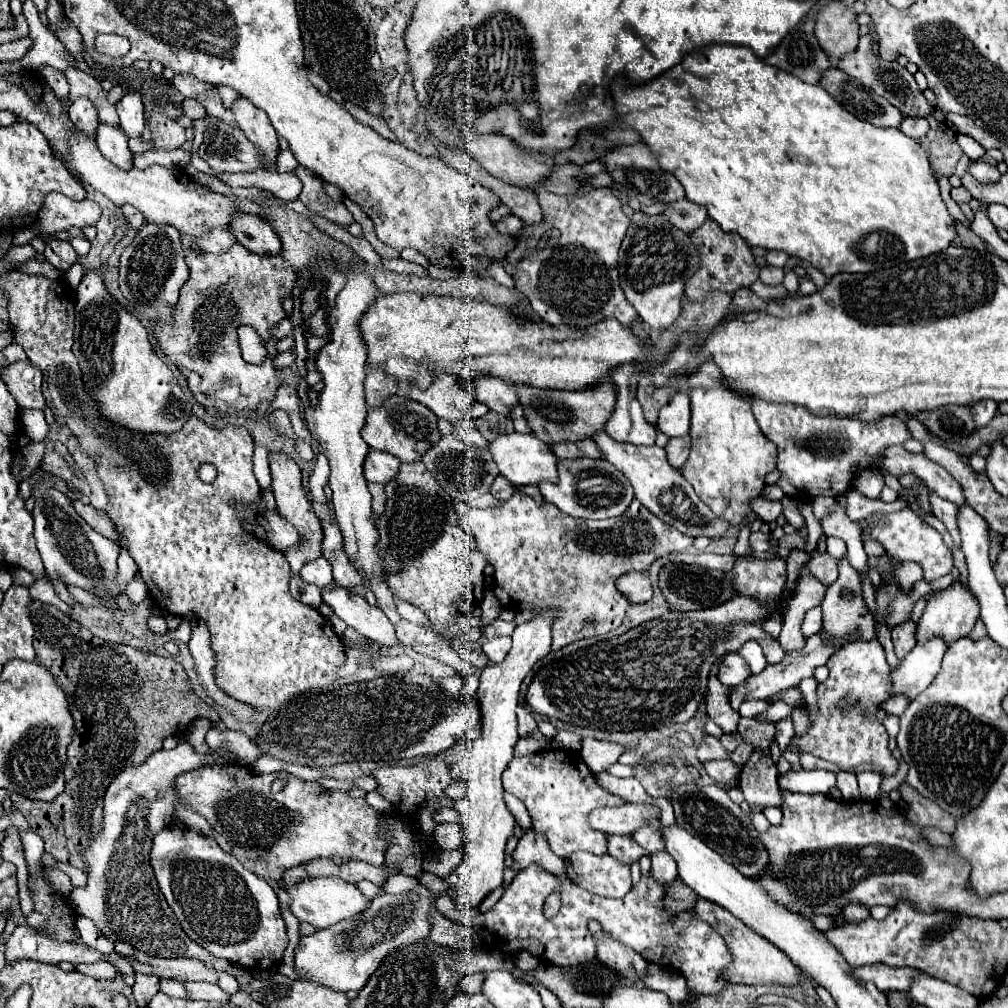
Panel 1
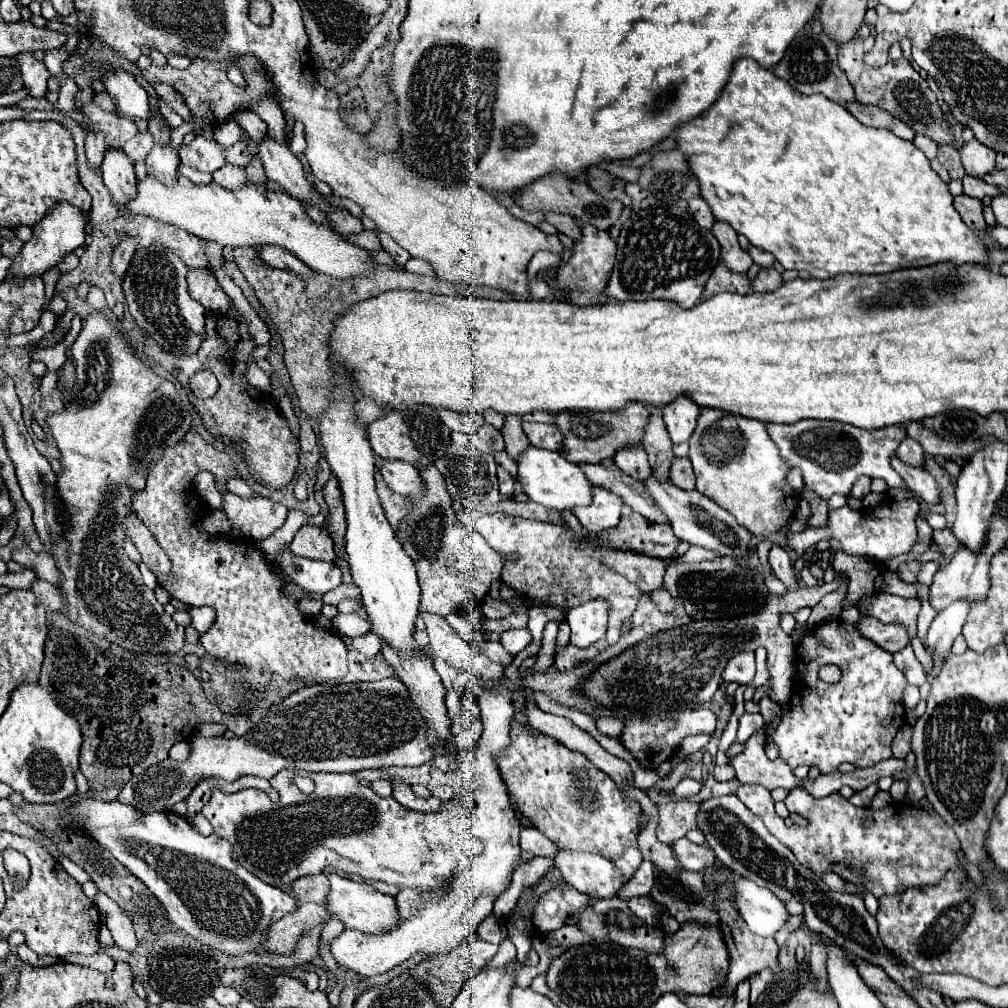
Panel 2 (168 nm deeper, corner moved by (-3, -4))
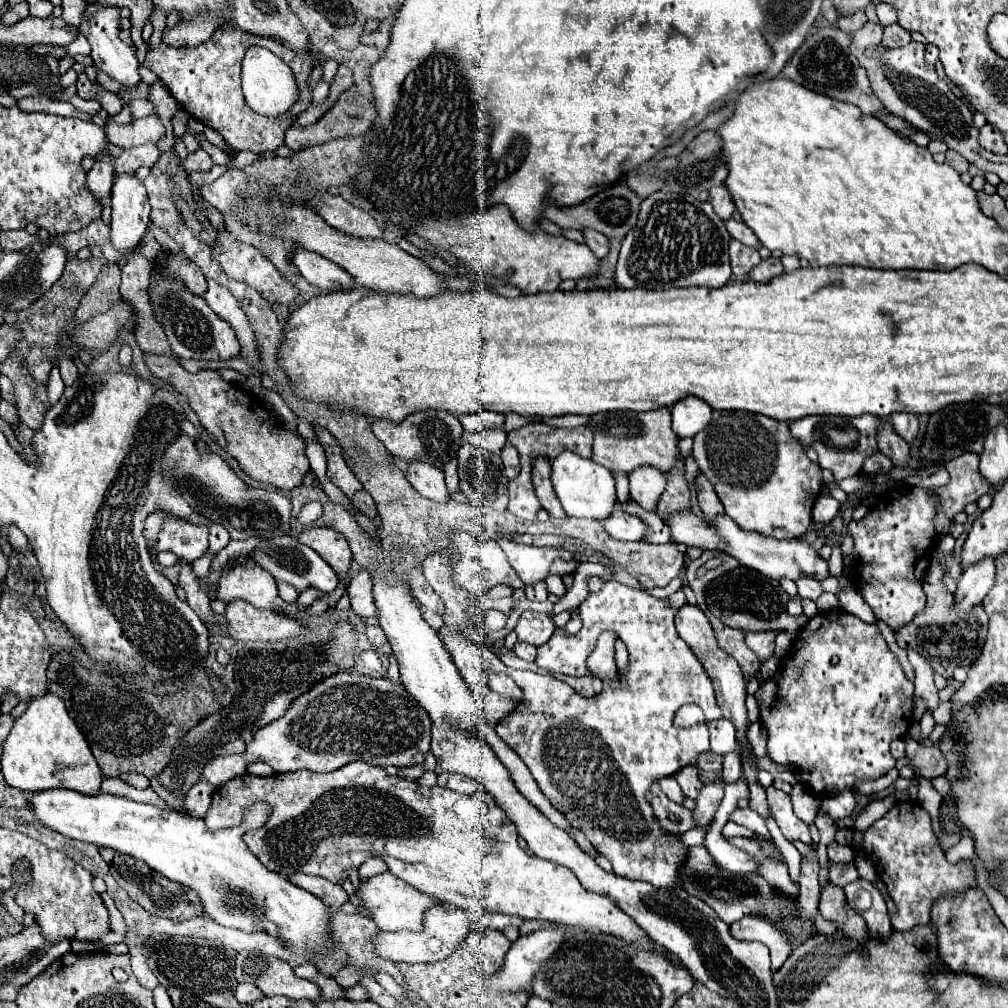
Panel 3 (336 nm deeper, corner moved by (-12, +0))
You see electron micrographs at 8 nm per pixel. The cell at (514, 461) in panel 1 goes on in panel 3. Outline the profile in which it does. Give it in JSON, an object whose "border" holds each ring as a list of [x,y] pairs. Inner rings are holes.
{"border":[[[564,451],[552,461],[552,483],[554,483],[554,491],[564,511],[570,517],[604,521],[612,515],[614,505],[618,501],[616,499],[616,481],[612,473],[606,467],[594,463],[592,459],[584,459],[572,451]]]}

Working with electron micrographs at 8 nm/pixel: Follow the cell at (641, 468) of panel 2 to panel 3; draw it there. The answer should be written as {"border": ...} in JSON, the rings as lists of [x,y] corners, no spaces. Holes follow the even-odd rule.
{"border":[[[640,467],[640,471],[630,473],[630,495],[644,511],[656,511],[664,489],[666,477],[654,467]]]}

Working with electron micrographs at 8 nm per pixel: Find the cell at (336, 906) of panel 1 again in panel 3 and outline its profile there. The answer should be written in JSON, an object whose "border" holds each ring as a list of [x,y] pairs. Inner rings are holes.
{"border":[[[384,871],[382,875],[370,877],[366,883],[362,883],[356,891],[356,895],[364,901],[364,907],[372,913],[372,921],[382,929],[382,931],[422,931],[424,929],[424,913],[428,907],[440,903],[436,897],[418,891],[416,887],[408,885],[406,881],[398,879],[390,871]]]}

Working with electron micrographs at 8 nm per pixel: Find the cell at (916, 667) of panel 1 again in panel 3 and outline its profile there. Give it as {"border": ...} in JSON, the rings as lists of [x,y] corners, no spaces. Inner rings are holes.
{"border":[[[992,557],[970,565],[958,583],[954,609],[970,611],[974,605],[982,603],[982,599],[994,585],[994,575],[996,575],[996,563]]]}

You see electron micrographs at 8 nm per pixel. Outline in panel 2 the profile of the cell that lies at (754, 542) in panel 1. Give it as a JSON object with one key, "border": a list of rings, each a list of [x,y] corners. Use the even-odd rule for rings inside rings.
{"border":[[[773,545],[767,559],[769,559],[771,569],[787,585],[787,589],[793,589],[795,587],[795,575],[793,575],[793,567],[791,567],[791,559],[789,559],[787,551],[777,547],[777,545]]]}

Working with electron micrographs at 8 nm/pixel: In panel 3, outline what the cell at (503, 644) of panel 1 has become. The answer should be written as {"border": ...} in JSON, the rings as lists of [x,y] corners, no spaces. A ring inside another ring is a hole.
{"border":[[[524,611],[514,631],[518,635],[518,641],[526,641],[526,643],[540,647],[552,637],[554,629],[556,625],[550,619],[550,615],[536,613],[536,611]]]}

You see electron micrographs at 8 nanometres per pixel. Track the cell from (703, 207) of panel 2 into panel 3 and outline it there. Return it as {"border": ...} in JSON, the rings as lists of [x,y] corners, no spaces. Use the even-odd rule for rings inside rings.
{"border":[[[726,185],[712,187],[712,189],[710,189],[710,195],[708,195],[708,201],[712,203],[714,211],[720,215],[722,221],[730,219],[732,213],[734,213],[734,209],[736,209],[736,207],[734,207],[734,201],[732,201],[728,189],[726,189]]]}

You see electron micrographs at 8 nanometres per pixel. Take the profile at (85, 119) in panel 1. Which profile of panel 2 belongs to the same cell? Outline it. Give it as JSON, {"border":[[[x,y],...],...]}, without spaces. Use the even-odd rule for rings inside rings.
{"border":[[[89,131],[85,137],[85,151],[87,151],[87,161],[93,169],[99,169],[103,155],[107,151],[105,135],[101,131]]]}

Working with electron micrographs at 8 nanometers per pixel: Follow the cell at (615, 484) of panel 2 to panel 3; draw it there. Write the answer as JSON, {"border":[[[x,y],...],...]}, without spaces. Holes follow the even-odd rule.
{"border":[[[678,513],[670,519],[668,523],[672,531],[672,541],[674,543],[684,543],[688,547],[698,547],[702,551],[716,551],[716,553],[726,553],[726,541],[710,527],[704,523],[700,517],[694,513]]]}

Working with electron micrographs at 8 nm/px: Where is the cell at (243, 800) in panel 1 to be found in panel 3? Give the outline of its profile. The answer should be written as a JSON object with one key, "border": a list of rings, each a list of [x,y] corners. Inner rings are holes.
{"border":[[[352,761],[336,771],[330,771],[330,773],[314,773],[314,771],[308,771],[308,769],[302,769],[302,771],[292,771],[292,773],[278,773],[278,775],[270,775],[270,777],[254,777],[254,775],[248,775],[244,773],[242,777],[234,777],[230,779],[228,783],[224,783],[222,787],[218,787],[212,795],[212,805],[204,817],[204,823],[210,831],[216,831],[220,827],[236,827],[240,825],[242,821],[242,815],[244,815],[244,809],[248,809],[254,801],[268,801],[270,805],[274,805],[274,811],[270,815],[270,819],[256,831],[248,831],[242,839],[244,843],[248,845],[248,849],[262,861],[262,865],[266,865],[266,869],[270,871],[276,871],[280,873],[282,877],[290,877],[292,873],[312,873],[312,875],[320,875],[320,877],[326,877],[330,881],[336,881],[336,883],[342,883],[344,879],[348,879],[348,869],[358,869],[368,857],[372,855],[378,855],[382,857],[386,863],[388,863],[388,869],[404,879],[406,883],[412,883],[416,889],[424,891],[424,893],[430,893],[434,897],[438,897],[442,903],[446,905],[456,905],[460,909],[470,909],[470,911],[478,911],[478,913],[502,913],[502,915],[520,915],[524,919],[542,919],[542,921],[550,921],[550,923],[562,923],[562,925],[570,925],[570,927],[582,927],[586,931],[590,929],[598,929],[598,931],[604,931],[608,935],[614,935],[622,941],[626,941],[628,945],[632,947],[640,947],[644,951],[662,951],[666,953],[668,957],[672,957],[664,947],[656,947],[656,943],[646,935],[646,931],[642,927],[638,927],[634,923],[632,917],[628,917],[624,911],[620,911],[620,907],[616,903],[612,903],[606,895],[600,895],[600,893],[594,893],[594,891],[588,891],[582,887],[582,883],[578,881],[578,877],[564,865],[560,863],[554,863],[554,861],[548,861],[548,859],[540,859],[540,857],[530,857],[526,855],[520,847],[518,847],[518,841],[516,841],[516,827],[514,823],[506,817],[506,813],[498,807],[498,803],[494,801],[494,797],[484,789],[484,787],[478,787],[472,795],[462,795],[462,793],[456,793],[456,791],[450,791],[450,789],[444,789],[444,787],[420,787],[418,783],[414,781],[408,781],[408,779],[400,779],[400,777],[392,777],[388,775],[382,767],[374,767],[374,765],[368,765],[364,761]]]}

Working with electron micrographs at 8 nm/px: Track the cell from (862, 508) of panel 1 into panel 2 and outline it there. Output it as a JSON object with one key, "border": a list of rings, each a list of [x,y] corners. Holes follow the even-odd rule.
{"border":[[[859,479],[859,483],[855,483],[855,487],[849,493],[849,499],[863,499],[869,493],[871,493],[871,479]]]}

